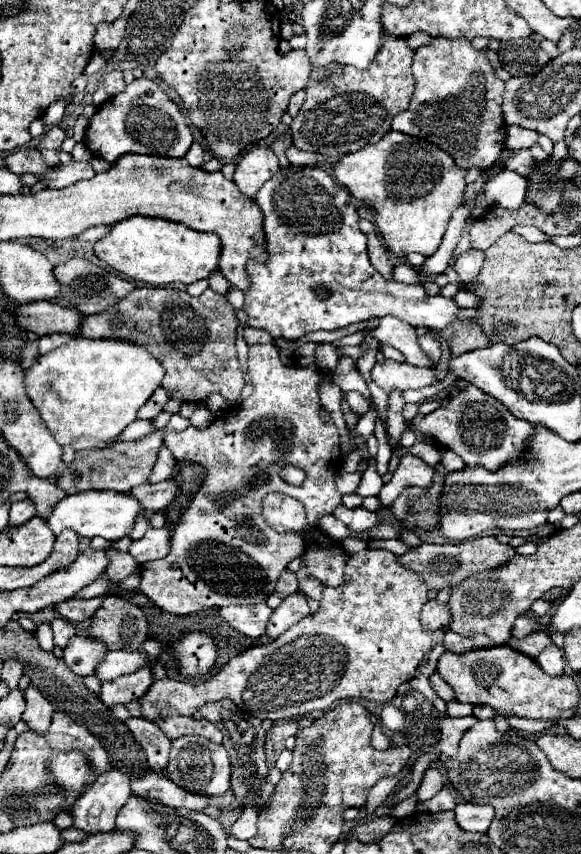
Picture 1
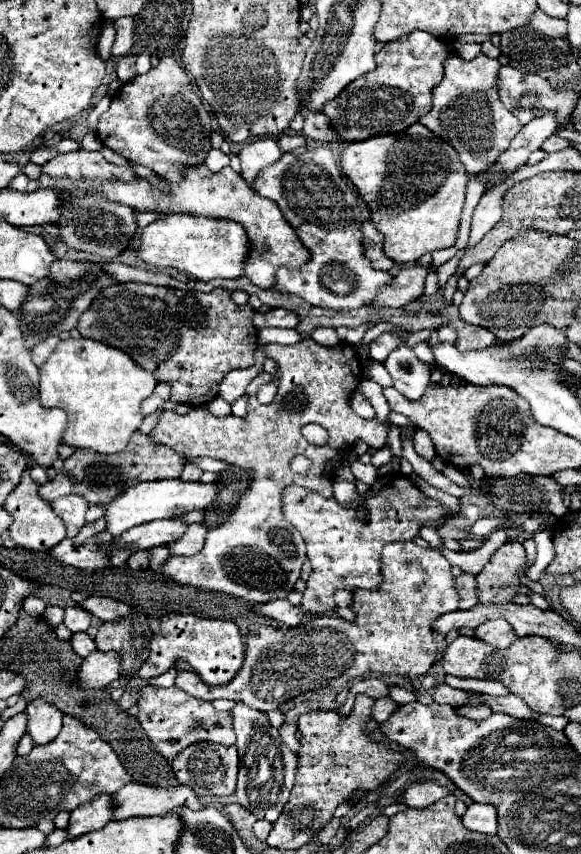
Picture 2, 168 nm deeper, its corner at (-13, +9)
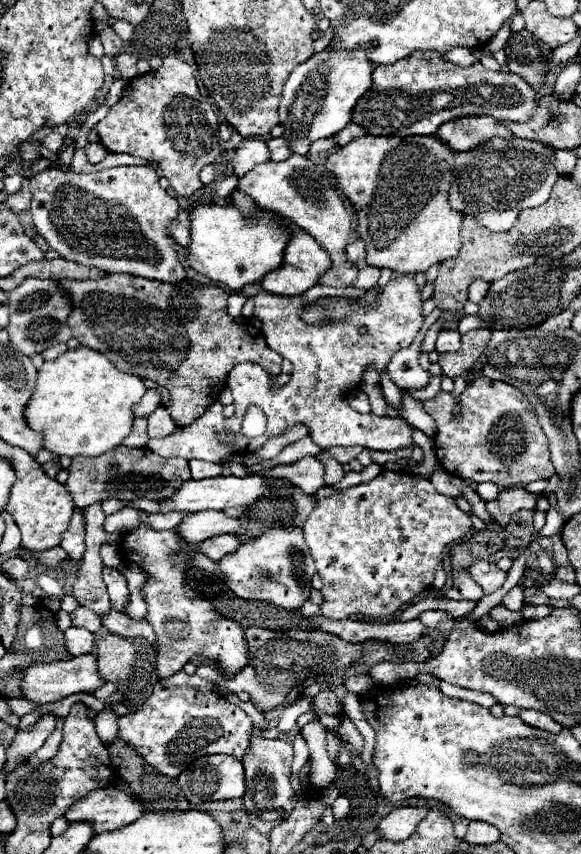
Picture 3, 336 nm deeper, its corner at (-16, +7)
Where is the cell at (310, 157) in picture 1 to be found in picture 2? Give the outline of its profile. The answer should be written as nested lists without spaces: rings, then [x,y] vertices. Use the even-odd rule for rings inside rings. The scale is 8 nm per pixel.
[[[281,135],[279,137],[279,143],[281,143],[281,149],[283,151],[293,151],[297,147],[307,147],[307,139],[303,135]]]

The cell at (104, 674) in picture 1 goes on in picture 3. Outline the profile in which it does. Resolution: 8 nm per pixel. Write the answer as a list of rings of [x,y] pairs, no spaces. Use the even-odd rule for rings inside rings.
[[[92,653],[80,655],[68,661],[52,661],[52,663],[32,663],[24,671],[24,679],[20,683],[22,697],[32,703],[56,703],[72,693],[94,693],[98,687],[104,685],[96,673],[96,657]]]

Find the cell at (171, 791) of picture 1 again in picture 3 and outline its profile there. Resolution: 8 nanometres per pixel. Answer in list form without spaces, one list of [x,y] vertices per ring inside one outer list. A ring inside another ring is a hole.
[[[110,785],[104,789],[94,789],[86,797],[76,801],[64,813],[64,819],[68,823],[90,823],[94,835],[100,835],[126,827],[140,815],[144,815],[142,803],[134,801],[132,797]]]

